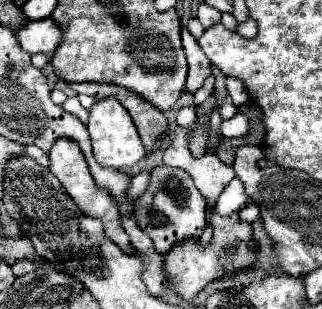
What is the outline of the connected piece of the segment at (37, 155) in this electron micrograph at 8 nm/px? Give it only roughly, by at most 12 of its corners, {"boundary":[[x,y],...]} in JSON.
{"boundary":[[26,145],[28,153],[36,163],[48,167],[48,153],[36,145]]}

